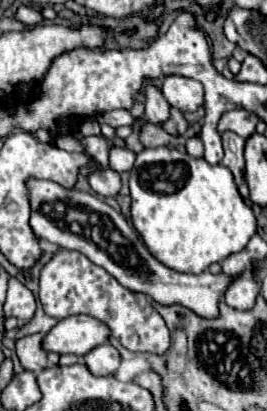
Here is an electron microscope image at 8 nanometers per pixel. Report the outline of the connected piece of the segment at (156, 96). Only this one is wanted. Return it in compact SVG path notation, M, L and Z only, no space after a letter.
M147 84L145 86L145 114L139 117L145 122L151 122L151 124L161 124L161 122L167 122L169 120L169 104L167 100L163 98L163 94L153 86L153 84Z

